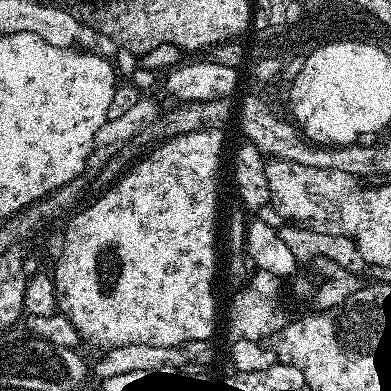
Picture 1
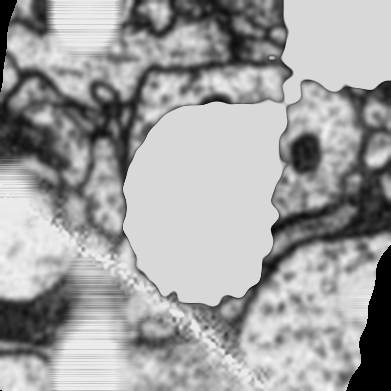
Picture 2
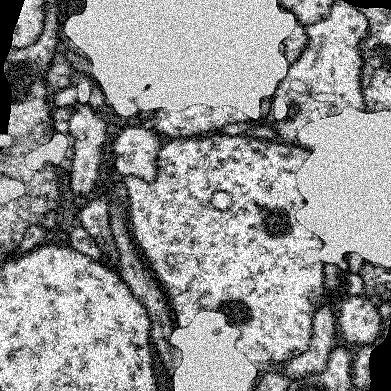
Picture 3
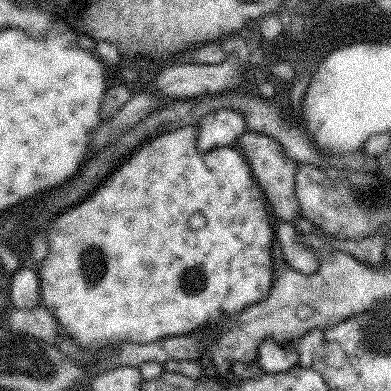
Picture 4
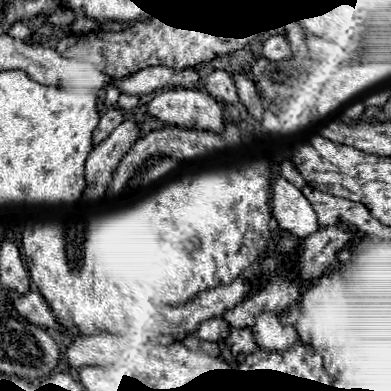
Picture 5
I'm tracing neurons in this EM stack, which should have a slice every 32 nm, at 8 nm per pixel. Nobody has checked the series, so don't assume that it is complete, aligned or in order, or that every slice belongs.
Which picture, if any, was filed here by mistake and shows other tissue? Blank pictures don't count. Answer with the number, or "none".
none

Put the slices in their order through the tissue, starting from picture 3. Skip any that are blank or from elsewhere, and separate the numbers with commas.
3, 2, 4, 1, 5

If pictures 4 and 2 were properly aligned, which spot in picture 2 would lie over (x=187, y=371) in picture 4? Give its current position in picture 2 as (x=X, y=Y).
(x=246, y=24)

